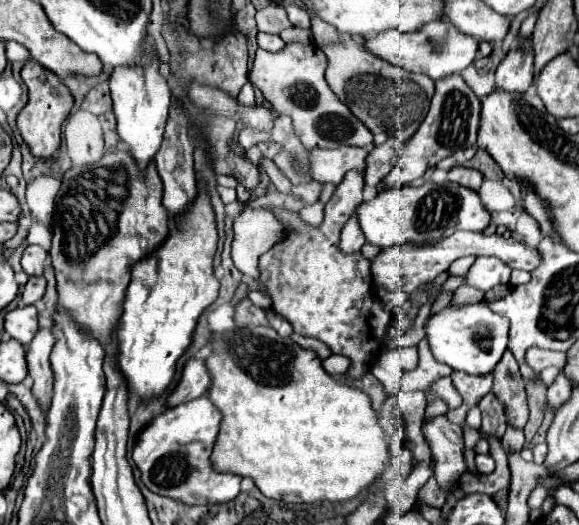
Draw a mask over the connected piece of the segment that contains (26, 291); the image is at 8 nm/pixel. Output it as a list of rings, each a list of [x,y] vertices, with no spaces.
[[[29,277],[29,281],[21,291],[21,301],[25,305],[33,305],[43,297],[43,293],[45,293],[45,277]]]

